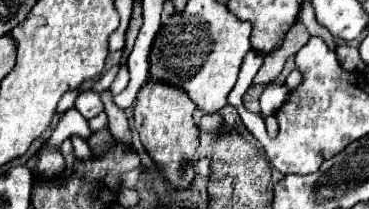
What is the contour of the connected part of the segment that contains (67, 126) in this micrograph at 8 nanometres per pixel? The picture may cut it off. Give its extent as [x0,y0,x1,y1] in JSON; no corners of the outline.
[46,107,92,149]

